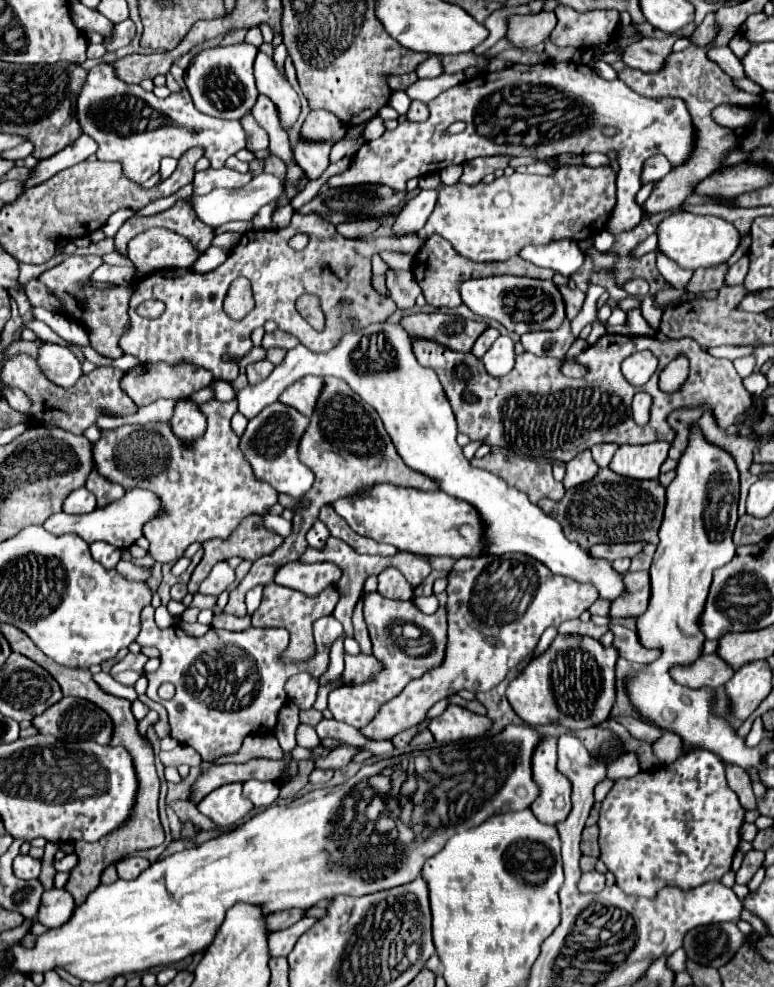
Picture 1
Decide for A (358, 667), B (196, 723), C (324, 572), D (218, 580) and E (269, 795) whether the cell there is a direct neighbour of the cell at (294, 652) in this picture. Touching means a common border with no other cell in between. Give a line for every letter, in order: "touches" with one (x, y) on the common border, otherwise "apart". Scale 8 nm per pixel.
A: apart
B: touches (289, 639)
C: touches (301, 591)
D: apart
E: apart

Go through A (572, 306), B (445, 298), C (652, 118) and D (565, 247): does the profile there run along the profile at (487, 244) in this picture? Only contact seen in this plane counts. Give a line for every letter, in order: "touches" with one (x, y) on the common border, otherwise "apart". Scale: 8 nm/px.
A: apart
B: touches (464, 255)
C: touches (616, 201)
D: touches (548, 243)

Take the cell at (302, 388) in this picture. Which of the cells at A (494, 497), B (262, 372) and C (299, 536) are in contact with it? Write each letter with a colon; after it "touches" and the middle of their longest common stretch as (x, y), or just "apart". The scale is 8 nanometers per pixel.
A: touches (299, 380)
B: apart
C: touches (319, 398)

